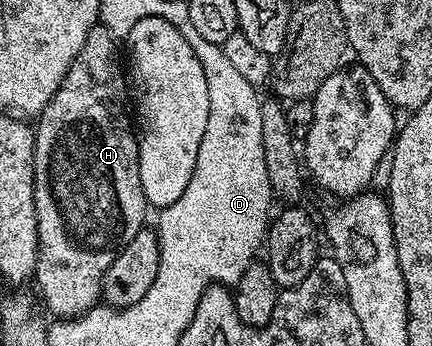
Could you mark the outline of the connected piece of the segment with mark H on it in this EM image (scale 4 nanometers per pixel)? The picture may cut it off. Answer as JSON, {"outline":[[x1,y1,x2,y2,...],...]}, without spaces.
{"outline":[[98,22,93,25,93,29,87,34,87,38,83,42,83,46,79,50,79,54,75,54,75,62,71,62,71,66,67,70,67,74,63,78,63,82,59,86,59,90,55,90,55,94,51,98,51,102,47,102,47,106,41,111,41,115,35,124,35,154,33,155,33,185,35,186,35,214,37,215,37,271,35,273,35,284,41,287,41,296,45,299,45,304,54,313,52,314,57,318,76,318,83,312,89,311,98,303,101,294,101,283,105,277,105,271,111,266,111,262,115,262,115,258,123,250,123,246,127,246,127,242,131,242,131,238,135,238,135,234,139,234,139,230,146,223,145,211,147,211,147,205,145,202,145,195,143,194,143,186,141,185,141,179,139,178,139,150,137,149,138,137,135,135,134,125,131,123,131,116,125,113,125,104,127,108,127,88,125,92,125,80,127,84,127,72,121,69,121,56,123,60,123,52,117,49,119,44,118,37,110,34,109,29,104,24]]}

